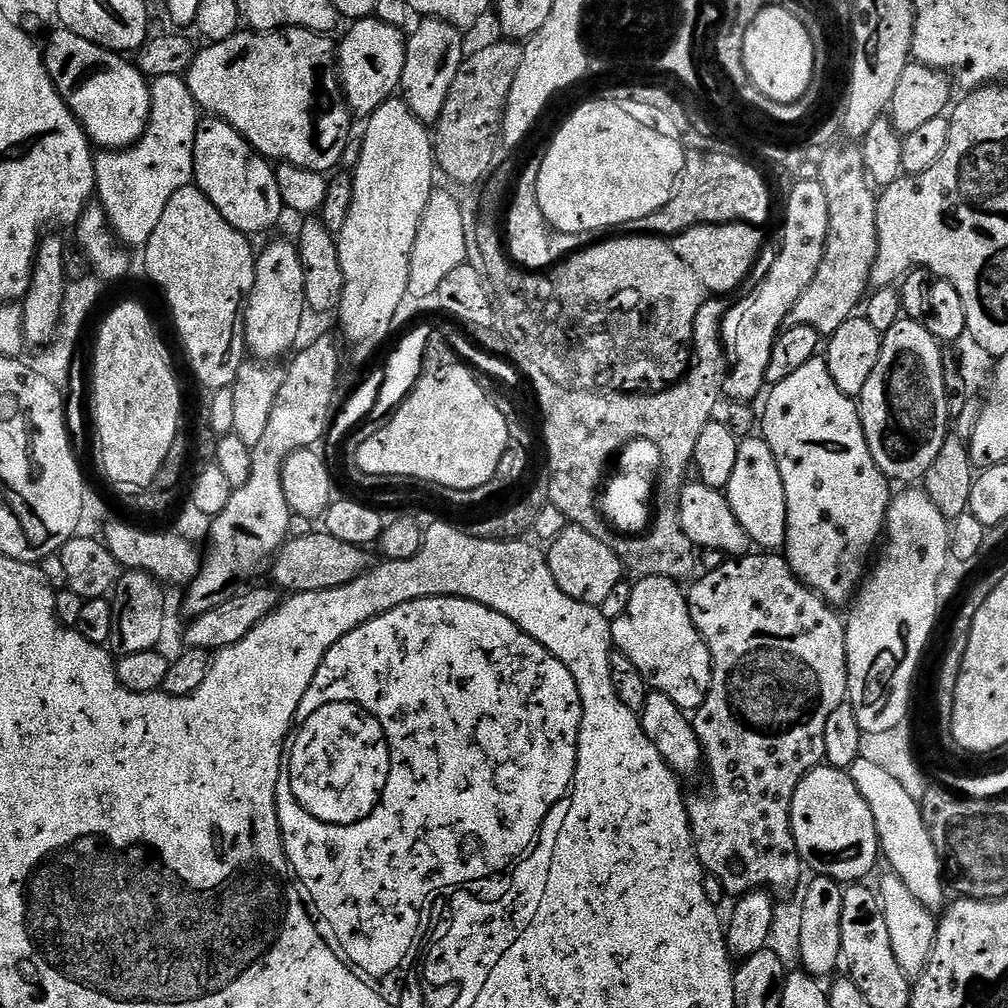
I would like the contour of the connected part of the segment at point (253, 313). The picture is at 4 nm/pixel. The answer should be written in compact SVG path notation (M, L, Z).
M291 239L276 240L265 246L264 253L261 251L257 255L254 286L246 294L242 319L247 351L251 355L253 352L256 355L253 357L260 362L276 362L279 356L287 357L297 347L296 339L300 336L304 316L306 305L298 250Z

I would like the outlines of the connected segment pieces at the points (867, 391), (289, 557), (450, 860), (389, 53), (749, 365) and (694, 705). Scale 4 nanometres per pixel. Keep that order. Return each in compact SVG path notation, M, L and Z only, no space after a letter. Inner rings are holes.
M901 318L898 322L894 322L894 326L890 326L888 332L883 333L880 342L880 353L878 354L878 366L874 366L874 370L870 373L870 378L866 382L866 386L862 386L862 394L858 397L858 407L860 409L860 421L862 422L862 430L866 434L866 442L870 446L870 454L874 458L877 466L884 471L884 475L888 477L889 481L896 482L896 480L908 480L904 482L920 482L923 481L930 466L933 465L938 452L942 449L943 443L946 442L950 435L950 417L948 415L948 404L946 385L943 382L942 376L942 344L941 341L936 340L930 334L927 323L919 320L910 320Z
M314 530L306 538L291 538L285 543L284 547L276 553L271 561L272 580L271 583L277 589L285 593L295 594L297 592L317 592L318 590L334 590L338 586L346 586L346 582L354 582L363 572L367 572L370 561L367 560L365 549L354 546L350 542L338 542L330 533L323 530Z
M435 596L434 598L418 598L414 602L406 602L402 606L394 606L386 614L376 616L370 622L358 626L358 630L350 630L346 638L342 638L322 658L322 666L318 666L318 674L310 682L310 690L306 690L306 698L302 698L301 709L308 710L315 704L324 704L316 708L308 717L303 717L304 725L295 729L286 752L283 768L280 769L278 786L276 787L276 809L278 810L279 833L282 834L284 853L288 856L288 867L291 875L300 879L304 892L316 912L328 923L330 931L336 935L334 944L342 953L343 959L371 988L392 980L390 968L406 968L406 952L414 934L418 932L418 940L428 944L428 940L448 940L448 944L468 944L468 940L484 940L484 936L452 936L452 924L456 924L456 900L460 900L460 892L472 892L476 888L476 904L492 904L492 900L504 900L500 892L512 884L512 880L520 880L516 872L524 872L524 864L528 864L528 852L532 852L531 836L536 836L540 817L547 812L549 804L558 803L569 794L572 779L576 773L576 751L578 750L578 734L582 726L582 698L578 694L578 686L574 682L574 674L566 670L550 650L546 650L534 638L530 638L510 618L498 614L498 610L490 610L473 600L457 596ZM334 702L354 702L366 706L370 712L376 712L382 718L384 728L348 728L342 726L342 706ZM374 732L384 732L386 738L374 736ZM308 792L330 794L324 798L338 798L338 808L344 808L344 814L338 818L342 828L330 828L326 824L306 816L298 806L308 806ZM484 884L492 884L492 892L496 896L488 896L484 892ZM428 910L428 928L420 920L422 912Z
M377 18L355 21L352 28L344 36L344 41L338 44L338 75L344 90L344 99L348 101L348 107L357 117L367 118L378 110L386 101L397 95L402 70L406 66L406 50L408 41L405 33L399 27L387 25Z
M819 179L800 180L788 196L788 205L784 208L784 237L780 240L780 249L768 268L768 273L760 280L760 285L749 296L744 296L736 305L729 307L720 326L720 339L724 341L724 355L730 367L726 372L726 392L736 402L752 402L760 391L765 391L766 366L770 364L770 350L784 328L784 319L793 310L794 304L802 298L803 292L818 272L819 263L823 260L830 224L830 207L827 205L826 190Z
M653 576L637 579L630 606L611 626L615 651L634 662L651 691L666 694L674 706L689 714L706 702L712 685L712 655L690 618L688 597L677 581Z

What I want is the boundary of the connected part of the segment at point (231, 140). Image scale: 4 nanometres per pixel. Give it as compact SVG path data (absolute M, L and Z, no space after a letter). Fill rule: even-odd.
M219 118L201 119L195 134L194 166L193 181L195 185L218 208L218 214L222 214L222 218L226 218L226 222L230 222L230 226L234 226L239 232L245 234L268 232L279 222L284 208L286 212L286 204L283 204L283 202L285 203L284 195L279 182L277 182L275 167L249 146L248 140L225 120Z

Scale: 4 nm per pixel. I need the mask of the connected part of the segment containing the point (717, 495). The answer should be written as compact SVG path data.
M701 482L693 483L685 483L678 492L680 526L688 541L697 549L709 548L712 551L706 553L705 556L701 555L698 564L704 572L713 572L718 570L718 566L724 564L726 557L739 558L749 555L753 543L752 539L746 534L746 530L742 530L738 518L734 518L734 510L730 510L727 495L723 491L712 489Z

